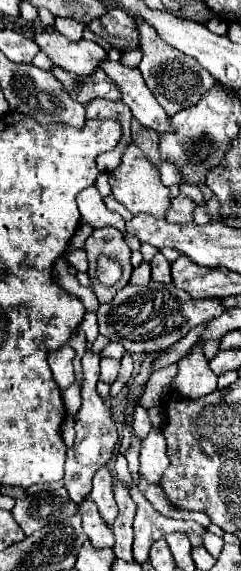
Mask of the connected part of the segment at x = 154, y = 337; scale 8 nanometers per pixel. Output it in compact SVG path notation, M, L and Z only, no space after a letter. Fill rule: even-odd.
M149 282L145 286L127 284L111 300L111 308L99 308L99 334L125 346L131 354L147 354L153 350L165 350L181 340L199 322L209 322L223 314L223 306L217 298L191 298L185 290L173 284Z

